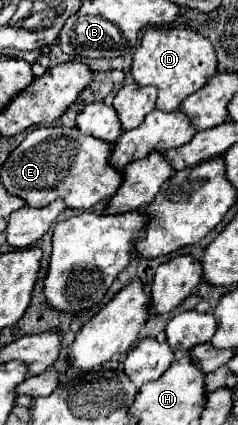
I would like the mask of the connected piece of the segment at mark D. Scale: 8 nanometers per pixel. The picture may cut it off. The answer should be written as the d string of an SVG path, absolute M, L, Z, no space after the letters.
M150 27L142 35L142 43L132 59L132 77L138 85L154 85L158 87L156 109L160 111L176 111L180 103L202 89L216 73L216 51L214 45L192 29L182 27Z

